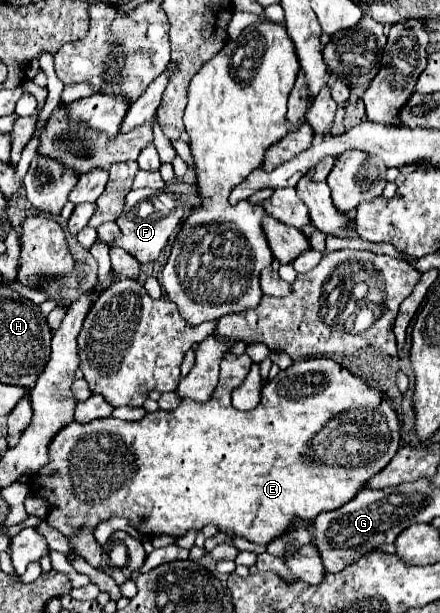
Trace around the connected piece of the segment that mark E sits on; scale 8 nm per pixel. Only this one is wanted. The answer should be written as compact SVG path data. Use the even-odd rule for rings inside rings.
M226 352L224 358L222 358L222 364L220 364L218 388L214 392L214 398L206 404L198 404L194 400L184 398L176 410L172 410L172 412L158 410L158 412L146 414L138 422L126 422L126 420L118 420L118 418L108 416L108 418L92 420L90 424L78 424L78 422L66 424L66 428L62 428L62 432L58 432L58 436L54 436L54 442L50 442L50 460L48 460L46 468L42 468L42 472L36 472L30 478L32 494L40 496L44 502L50 504L50 510L46 514L46 522L52 528L56 528L58 532L66 534L70 538L70 548L76 550L78 556L82 556L94 568L102 566L102 546L94 538L94 528L100 522L114 518L114 516L128 518L130 524L136 526L136 530L140 530L146 536L170 534L170 536L178 538L178 536L184 536L184 532L190 530L190 528L200 530L202 526L214 524L230 536L240 536L240 538L246 538L246 540L256 542L256 544L268 544L270 540L274 540L276 536L280 536L288 528L288 524L294 516L300 516L306 522L312 522L320 512L328 512L328 510L336 510L336 508L344 506L350 498L356 496L358 490L362 490L362 486L374 474L378 474L394 458L398 444L400 444L400 424L398 424L396 412L392 408L392 402L386 396L382 396L378 390L368 388L364 380L350 374L346 368L342 368L334 360L310 358L310 360L294 362L290 368L280 370L274 380L266 380L262 384L262 398L260 398L260 404L256 408L238 410L238 408L232 406L230 394L244 382L244 378L248 376L250 364L252 364L252 360L250 360L248 354L234 356L232 352Z

